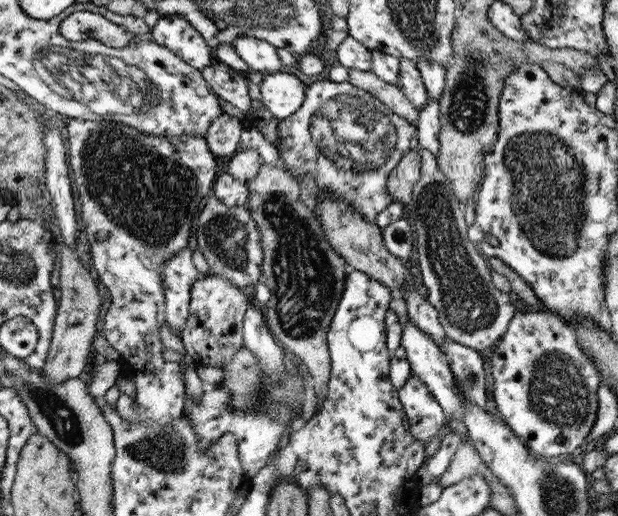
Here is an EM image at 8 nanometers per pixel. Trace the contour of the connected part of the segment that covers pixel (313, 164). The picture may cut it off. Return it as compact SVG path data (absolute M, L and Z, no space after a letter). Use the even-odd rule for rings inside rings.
M329 78L316 81L307 86L302 106L292 116L279 119L279 135L281 136L280 165L284 171L300 182L302 188L308 188L308 190L310 190L310 192L308 192L308 198L310 198L310 202L312 202L312 206L314 206L314 202L316 202L316 196L319 196L320 198L322 192L330 192L337 199L346 201L355 209L358 209L365 215L367 221L370 221L371 223L376 223L376 217L383 210L386 210L386 208L392 204L392 201L396 200L393 196L390 196L390 193L387 191L387 182L390 173L405 154L408 154L419 146L417 127L411 122L394 114L393 110L390 110L381 100L378 100L374 95L367 93L364 89L358 88L357 86L350 84L348 81L333 82L330 81Z

